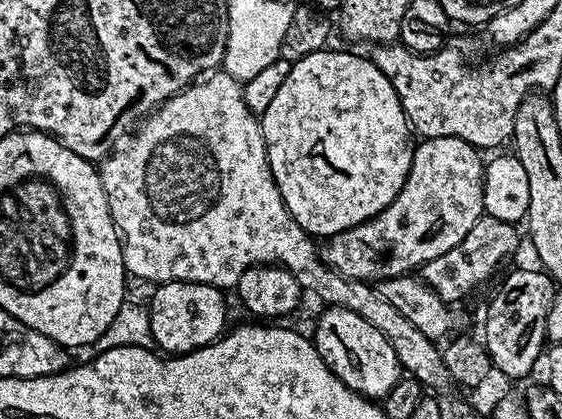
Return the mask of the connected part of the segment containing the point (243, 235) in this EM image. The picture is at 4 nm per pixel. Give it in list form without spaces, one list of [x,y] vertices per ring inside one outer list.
[[[224,71],[198,80],[157,106],[128,138],[126,149],[118,148],[100,162],[103,191],[121,239],[126,274],[152,283],[198,281],[229,291],[239,283],[239,275],[252,265],[280,263],[295,275],[306,294],[314,293],[319,300],[325,301],[321,303],[326,306],[338,305],[347,311],[355,311],[355,315],[363,315],[363,319],[367,319],[371,327],[376,327],[387,343],[391,343],[397,364],[408,376],[414,377],[428,390],[446,390],[451,380],[438,342],[423,335],[415,323],[403,319],[403,315],[383,299],[380,288],[367,281],[347,278],[324,264],[319,256],[318,242],[295,223],[271,175],[258,114],[249,110],[241,88],[242,82]]]

